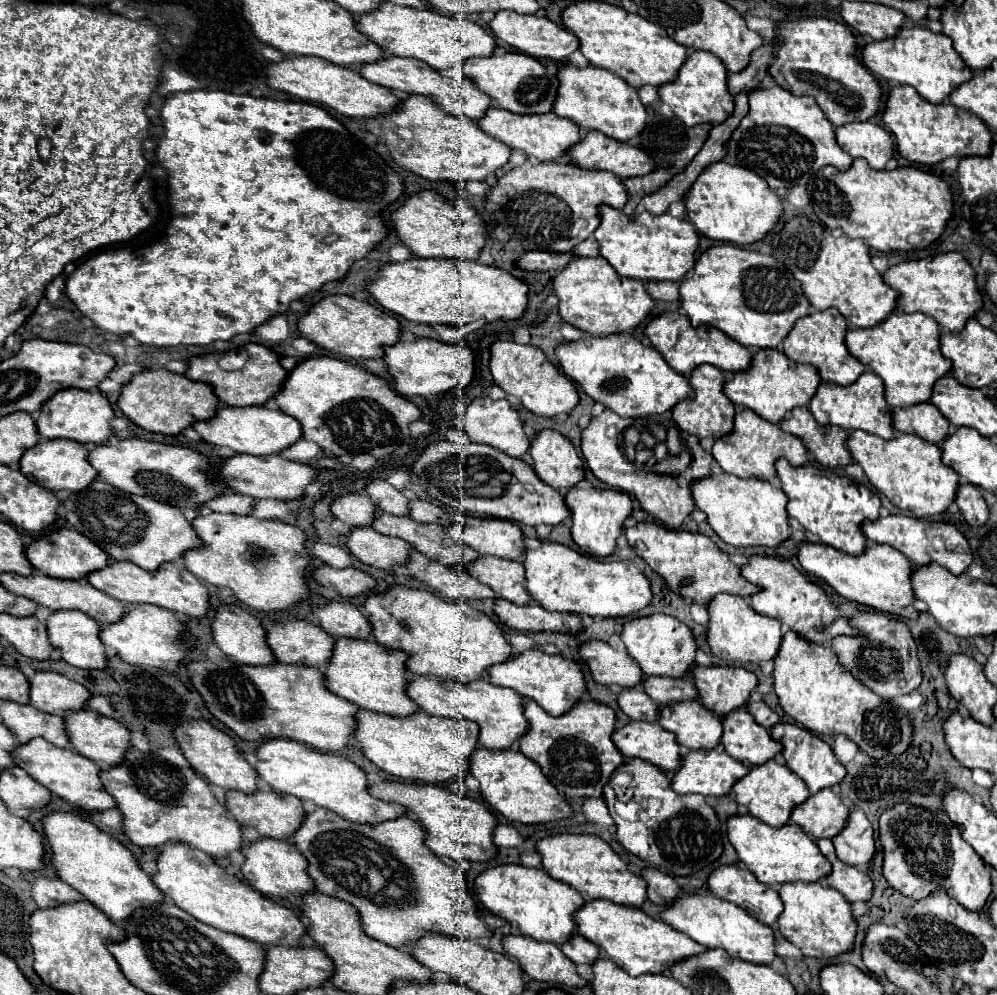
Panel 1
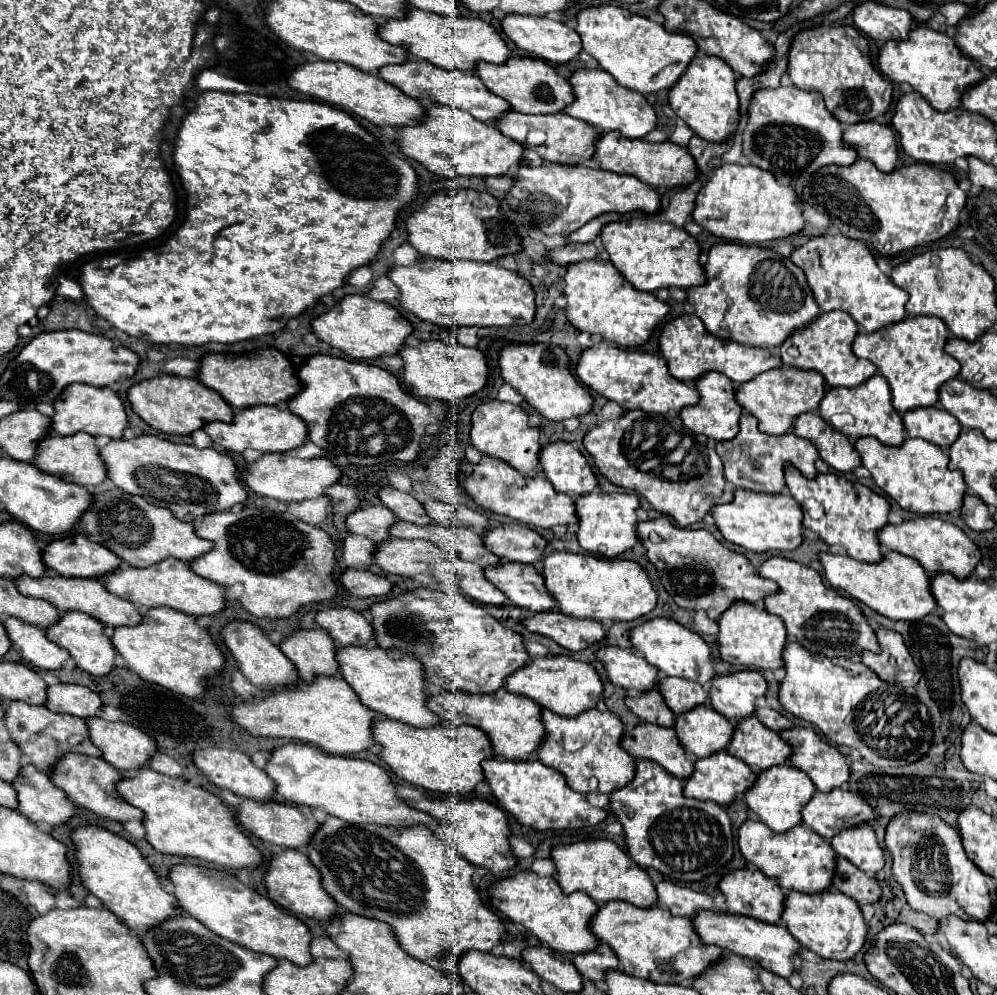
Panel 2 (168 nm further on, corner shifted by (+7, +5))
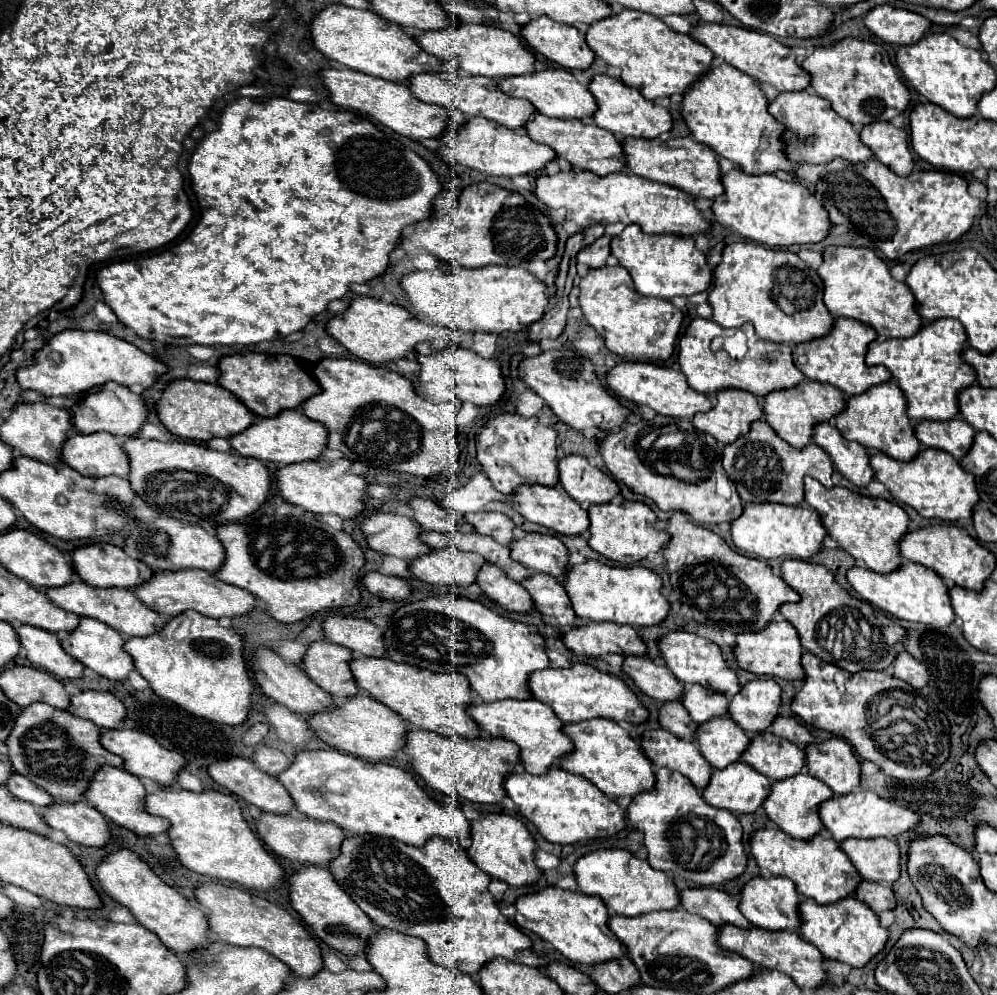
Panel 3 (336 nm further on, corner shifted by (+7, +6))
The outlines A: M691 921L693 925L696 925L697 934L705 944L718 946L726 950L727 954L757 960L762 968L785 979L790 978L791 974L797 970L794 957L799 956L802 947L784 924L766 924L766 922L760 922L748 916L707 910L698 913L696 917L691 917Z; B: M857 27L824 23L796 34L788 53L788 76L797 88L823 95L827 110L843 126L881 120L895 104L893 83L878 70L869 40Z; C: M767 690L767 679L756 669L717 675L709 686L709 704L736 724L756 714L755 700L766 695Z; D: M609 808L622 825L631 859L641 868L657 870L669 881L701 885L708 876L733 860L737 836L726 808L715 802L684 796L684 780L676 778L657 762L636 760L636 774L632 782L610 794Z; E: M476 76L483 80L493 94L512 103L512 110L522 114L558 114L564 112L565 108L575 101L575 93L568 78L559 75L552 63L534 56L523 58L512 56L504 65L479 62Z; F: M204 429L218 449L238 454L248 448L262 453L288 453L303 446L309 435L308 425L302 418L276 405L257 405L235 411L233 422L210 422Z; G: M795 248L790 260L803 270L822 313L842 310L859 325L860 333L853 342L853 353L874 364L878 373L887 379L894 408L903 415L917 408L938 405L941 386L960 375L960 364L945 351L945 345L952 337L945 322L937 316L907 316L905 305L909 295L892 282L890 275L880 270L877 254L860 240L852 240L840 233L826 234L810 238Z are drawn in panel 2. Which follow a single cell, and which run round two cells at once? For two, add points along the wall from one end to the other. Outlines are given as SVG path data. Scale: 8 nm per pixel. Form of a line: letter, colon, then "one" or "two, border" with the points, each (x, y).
A: one
B: one
C: one
D: one
E: one
F: one
G: two, border (907, 316), (877, 331), (860, 331)

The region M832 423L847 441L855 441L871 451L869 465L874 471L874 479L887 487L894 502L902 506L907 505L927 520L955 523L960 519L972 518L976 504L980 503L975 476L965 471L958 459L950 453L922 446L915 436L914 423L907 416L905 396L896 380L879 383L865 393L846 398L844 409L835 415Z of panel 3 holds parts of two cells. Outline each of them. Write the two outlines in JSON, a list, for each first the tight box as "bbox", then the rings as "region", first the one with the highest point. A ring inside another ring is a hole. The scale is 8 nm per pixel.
[{"bbox":[832,380,923,461],"region":[[[896,380],[879,383],[865,393],[846,398],[844,409],[835,415],[832,423],[847,441],[855,441],[868,451],[881,451],[899,461],[911,461],[923,448],[915,436],[914,423],[907,416],[905,396]]]},{"bbox":[869,447,980,523],"region":[[[923,447],[911,461],[899,461],[881,451],[871,451],[869,465],[874,471],[874,479],[887,487],[894,502],[898,502],[902,506],[907,505],[927,520],[937,519],[941,522],[955,523],[960,519],[970,519],[976,504],[980,503],[975,476],[965,471],[958,462],[958,459],[950,455],[950,453],[946,453],[946,451]]]}]

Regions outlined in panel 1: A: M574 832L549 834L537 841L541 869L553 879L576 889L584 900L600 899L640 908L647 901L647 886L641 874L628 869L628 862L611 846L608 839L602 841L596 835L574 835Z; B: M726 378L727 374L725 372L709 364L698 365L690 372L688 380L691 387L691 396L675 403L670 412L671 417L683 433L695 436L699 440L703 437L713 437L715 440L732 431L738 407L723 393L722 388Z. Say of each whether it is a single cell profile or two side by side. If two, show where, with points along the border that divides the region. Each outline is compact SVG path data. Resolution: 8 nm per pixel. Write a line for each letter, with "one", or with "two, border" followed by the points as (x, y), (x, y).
A: one
B: one

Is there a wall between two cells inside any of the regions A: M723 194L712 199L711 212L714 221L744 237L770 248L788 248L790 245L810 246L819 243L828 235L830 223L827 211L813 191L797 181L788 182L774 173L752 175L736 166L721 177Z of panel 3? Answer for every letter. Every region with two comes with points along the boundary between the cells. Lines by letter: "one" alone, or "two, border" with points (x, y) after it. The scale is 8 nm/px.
A: one

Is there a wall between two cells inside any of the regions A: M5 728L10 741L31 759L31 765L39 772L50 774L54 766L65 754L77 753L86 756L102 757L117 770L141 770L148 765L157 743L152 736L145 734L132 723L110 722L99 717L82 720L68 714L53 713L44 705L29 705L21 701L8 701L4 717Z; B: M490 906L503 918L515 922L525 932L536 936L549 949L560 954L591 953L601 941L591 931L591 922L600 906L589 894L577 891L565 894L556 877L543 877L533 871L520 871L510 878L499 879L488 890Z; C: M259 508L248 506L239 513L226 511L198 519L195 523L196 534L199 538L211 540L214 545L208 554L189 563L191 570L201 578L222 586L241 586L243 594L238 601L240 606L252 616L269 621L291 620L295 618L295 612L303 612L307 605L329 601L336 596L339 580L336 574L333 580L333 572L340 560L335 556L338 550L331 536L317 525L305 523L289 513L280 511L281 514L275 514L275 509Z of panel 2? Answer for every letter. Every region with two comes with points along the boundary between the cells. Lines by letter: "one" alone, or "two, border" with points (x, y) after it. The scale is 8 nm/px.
A: two, border (86, 721), (89, 739), (101, 752), (102, 756)
B: one
C: one

